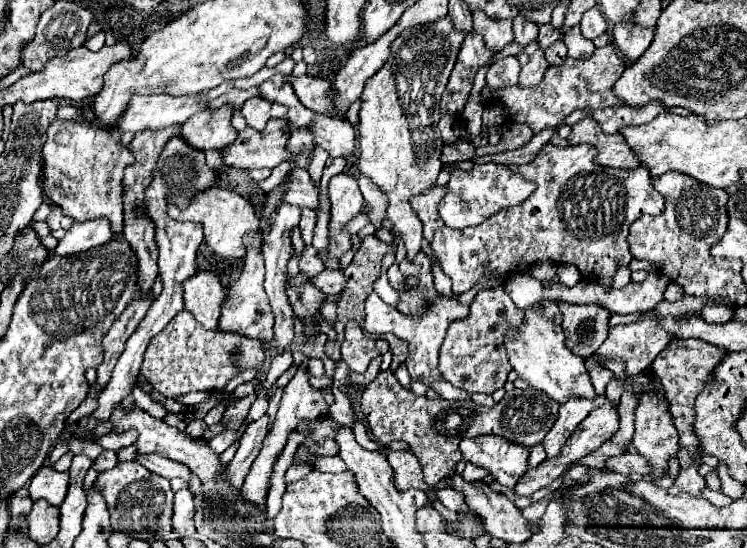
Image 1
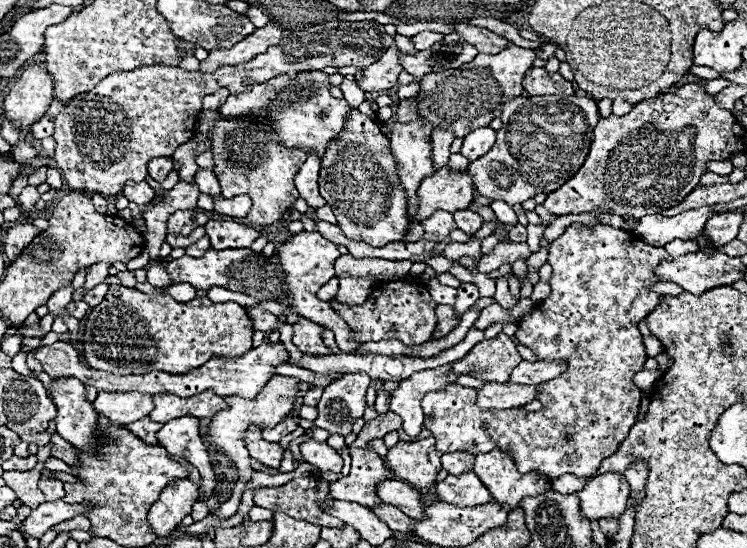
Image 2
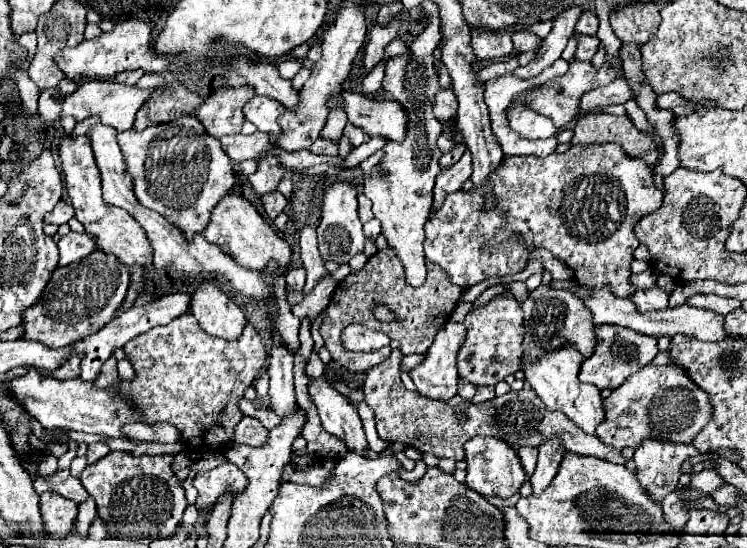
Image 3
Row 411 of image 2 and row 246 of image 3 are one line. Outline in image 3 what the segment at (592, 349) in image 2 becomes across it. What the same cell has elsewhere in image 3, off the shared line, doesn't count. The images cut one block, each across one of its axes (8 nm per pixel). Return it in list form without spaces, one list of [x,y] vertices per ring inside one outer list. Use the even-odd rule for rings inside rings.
[[[616,142],[584,144],[568,148],[564,154],[552,152],[546,158],[506,156],[504,166],[492,174],[492,192],[496,192],[500,200],[492,212],[480,212],[480,196],[484,196],[484,188],[470,192],[452,192],[444,196],[440,208],[434,208],[430,212],[430,218],[426,222],[424,254],[430,262],[442,266],[452,276],[454,284],[460,284],[464,288],[474,286],[486,278],[504,278],[524,270],[528,262],[528,250],[514,238],[514,234],[522,234],[526,244],[542,246],[552,252],[554,258],[564,262],[580,284],[612,284],[612,292],[622,298],[636,294],[636,286],[630,282],[630,264],[634,260],[632,254],[640,246],[634,236],[634,226],[642,216],[662,206],[662,192],[654,188],[652,170],[644,164],[644,160],[628,156]],[[502,212],[510,212],[506,220],[502,218]]]

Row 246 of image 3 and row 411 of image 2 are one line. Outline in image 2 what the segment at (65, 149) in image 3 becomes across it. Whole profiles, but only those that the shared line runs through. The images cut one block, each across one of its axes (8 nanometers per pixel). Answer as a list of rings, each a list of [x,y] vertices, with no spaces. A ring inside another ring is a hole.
[[[100,392],[94,400],[96,412],[110,418],[110,422],[116,424],[130,424],[136,422],[148,412],[152,412],[154,402],[152,394],[140,394],[140,392]]]

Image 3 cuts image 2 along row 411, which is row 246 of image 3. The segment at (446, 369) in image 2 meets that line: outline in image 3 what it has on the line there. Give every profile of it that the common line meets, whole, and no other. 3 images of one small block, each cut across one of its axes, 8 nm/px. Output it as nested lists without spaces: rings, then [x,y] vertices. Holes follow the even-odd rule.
[[[434,12],[424,32],[414,44],[410,44],[410,56],[396,56],[388,60],[382,90],[392,94],[394,100],[404,102],[404,108],[408,108],[408,118],[412,120],[412,128],[408,128],[408,140],[404,140],[402,144],[388,140],[388,144],[384,146],[386,154],[380,160],[380,168],[386,176],[380,176],[380,170],[374,168],[372,174],[364,178],[364,194],[372,202],[374,218],[380,220],[382,234],[396,250],[396,256],[406,270],[406,280],[412,286],[420,286],[426,280],[426,258],[422,252],[424,222],[428,220],[428,212],[432,210],[434,180],[440,174],[438,158],[442,156],[442,152],[436,148],[440,122],[432,114],[432,98],[440,88],[436,68],[432,66],[432,50],[438,46],[440,38],[440,18]]]

